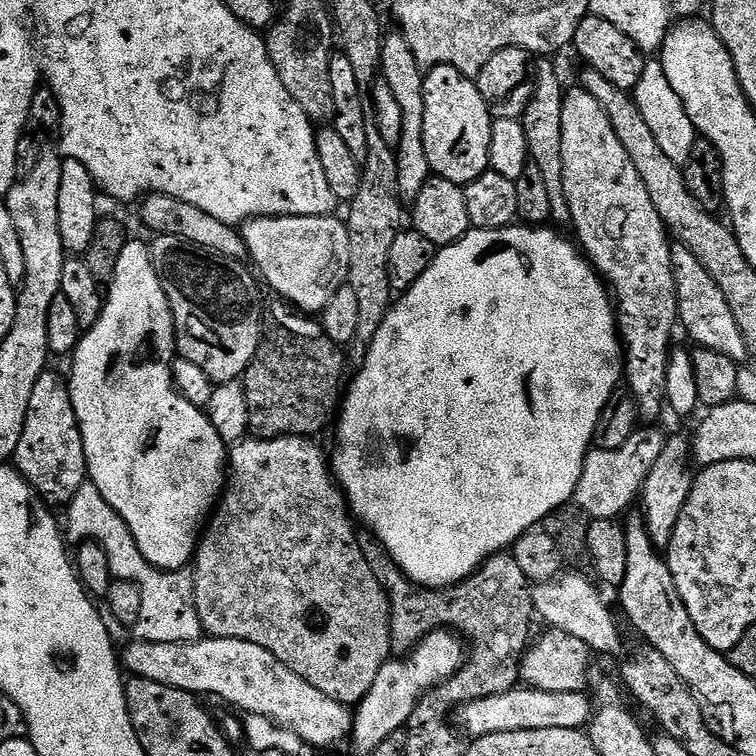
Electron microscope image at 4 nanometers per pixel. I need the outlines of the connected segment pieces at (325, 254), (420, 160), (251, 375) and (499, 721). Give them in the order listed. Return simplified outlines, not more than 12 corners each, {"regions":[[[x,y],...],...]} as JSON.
{"regions":[[[253,216],[242,225],[263,283],[301,313],[345,287],[338,217]],[[398,30],[382,42],[382,78],[402,110],[398,190],[411,202],[426,162],[425,69]],[[287,303],[242,383],[251,435],[319,437],[346,356]],[[517,686],[461,704],[465,737],[583,729],[584,692]]]}

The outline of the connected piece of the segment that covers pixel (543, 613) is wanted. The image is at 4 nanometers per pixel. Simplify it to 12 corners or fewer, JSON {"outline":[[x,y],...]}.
{"outline":[[591,579],[535,585],[537,617],[593,653],[616,656],[620,628]]}

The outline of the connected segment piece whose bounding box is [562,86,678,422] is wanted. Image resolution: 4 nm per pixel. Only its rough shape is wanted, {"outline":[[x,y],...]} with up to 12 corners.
{"outline":[[562,102],[575,239],[614,297],[652,422],[677,331],[672,244],[606,110]]}

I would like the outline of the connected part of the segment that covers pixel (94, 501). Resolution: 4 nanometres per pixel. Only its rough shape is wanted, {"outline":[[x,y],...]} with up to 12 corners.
{"outline":[[91,482],[67,505],[67,539],[100,544],[142,590],[135,639],[194,642],[191,571],[146,562]]}

